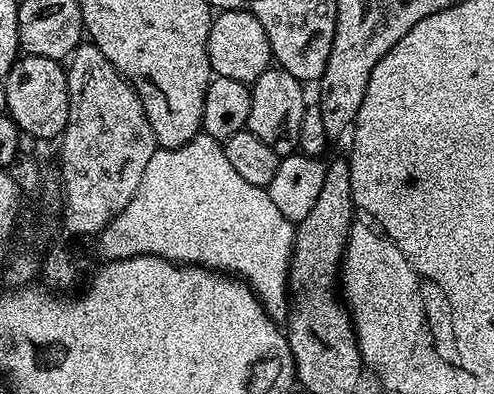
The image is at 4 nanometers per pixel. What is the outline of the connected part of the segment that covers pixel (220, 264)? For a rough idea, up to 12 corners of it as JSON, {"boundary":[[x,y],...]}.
{"boundary":[[202,133],[156,151],[106,260],[232,273],[287,315],[295,223]]}

